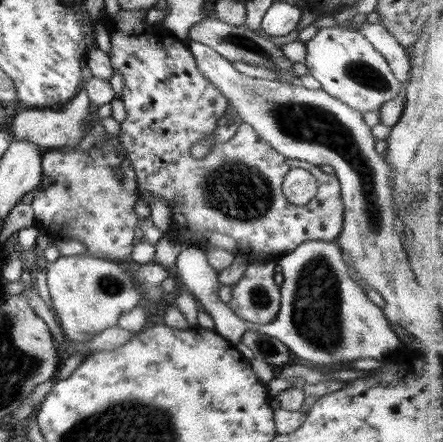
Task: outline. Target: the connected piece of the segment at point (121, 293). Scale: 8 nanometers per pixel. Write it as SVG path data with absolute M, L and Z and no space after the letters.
M60 256L52 263L47 262L47 284L53 308L60 318L60 327L66 339L83 342L95 333L118 326L119 317L133 310L141 300L139 284L129 275L128 266L121 262L99 258L99 256Z

